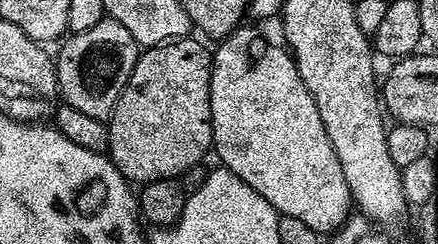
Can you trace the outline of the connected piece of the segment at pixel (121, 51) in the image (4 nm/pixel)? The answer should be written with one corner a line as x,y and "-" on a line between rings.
105,17
94,29
69,34
60,45
60,56
57,54
54,59
59,98
67,106
86,113
86,117
111,119
114,105
136,64
138,44
134,37
118,21

